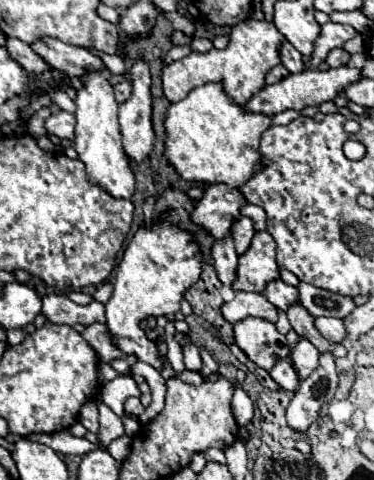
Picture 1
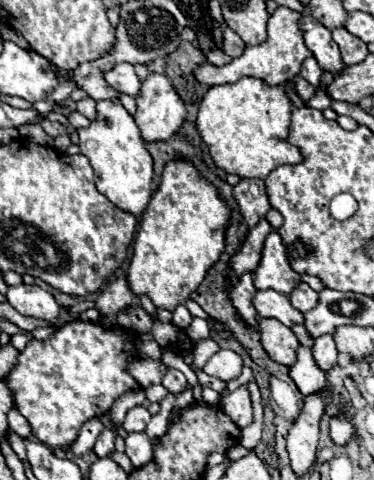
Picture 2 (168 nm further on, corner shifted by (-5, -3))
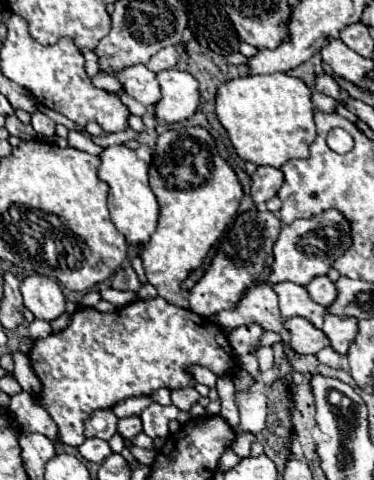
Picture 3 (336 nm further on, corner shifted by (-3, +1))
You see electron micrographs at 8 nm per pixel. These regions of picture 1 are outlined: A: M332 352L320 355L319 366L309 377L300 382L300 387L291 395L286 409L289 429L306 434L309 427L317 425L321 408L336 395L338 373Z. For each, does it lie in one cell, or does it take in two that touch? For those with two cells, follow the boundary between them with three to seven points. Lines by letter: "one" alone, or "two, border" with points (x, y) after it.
A: one

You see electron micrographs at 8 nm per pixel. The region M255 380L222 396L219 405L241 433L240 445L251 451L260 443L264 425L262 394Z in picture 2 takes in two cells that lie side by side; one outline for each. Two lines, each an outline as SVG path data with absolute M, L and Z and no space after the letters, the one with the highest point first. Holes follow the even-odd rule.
M255 380L248 381L246 386L250 391L250 400L253 407L253 422L250 426L240 429L240 445L251 451L260 443L262 437L262 428L264 425L264 408L262 405L262 394Z
M246 385L240 386L234 392L222 396L219 405L228 416L232 417L239 430L252 424L253 407L250 391Z

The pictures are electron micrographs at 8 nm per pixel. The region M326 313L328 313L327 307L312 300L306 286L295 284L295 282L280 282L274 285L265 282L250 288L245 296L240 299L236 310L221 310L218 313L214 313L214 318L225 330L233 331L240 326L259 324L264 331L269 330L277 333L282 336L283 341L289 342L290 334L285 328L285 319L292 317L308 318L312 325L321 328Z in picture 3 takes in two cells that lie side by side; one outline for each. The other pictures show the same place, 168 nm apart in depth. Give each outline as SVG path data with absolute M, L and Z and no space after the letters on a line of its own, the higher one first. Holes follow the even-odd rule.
M268 282L250 288L240 299L236 310L221 310L214 313L216 322L223 329L233 331L240 326L260 325L289 342L290 334L285 328L285 319L279 309L278 296Z
M280 282L272 287L277 293L279 309L284 319L308 318L312 325L322 327L328 313L327 307L312 300L306 286L295 282Z

